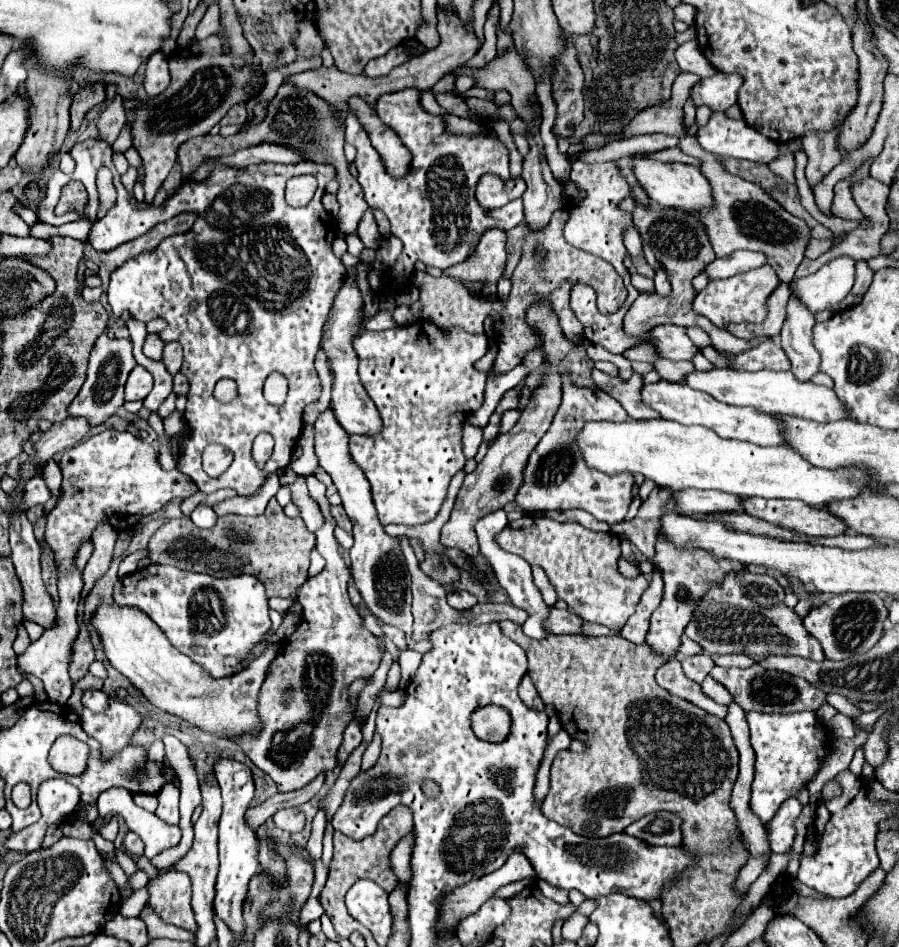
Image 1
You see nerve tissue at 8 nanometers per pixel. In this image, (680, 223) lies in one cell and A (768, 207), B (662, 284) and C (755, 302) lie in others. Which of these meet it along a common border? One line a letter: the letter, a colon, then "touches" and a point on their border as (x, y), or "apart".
A: touches (708, 235)
B: touches (670, 284)
C: touches (704, 316)

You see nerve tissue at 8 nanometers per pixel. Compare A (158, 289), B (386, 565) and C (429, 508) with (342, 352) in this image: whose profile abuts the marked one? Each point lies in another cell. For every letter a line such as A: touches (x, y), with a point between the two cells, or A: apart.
A: touches (329, 312)
B: touches (339, 422)
C: touches (365, 391)

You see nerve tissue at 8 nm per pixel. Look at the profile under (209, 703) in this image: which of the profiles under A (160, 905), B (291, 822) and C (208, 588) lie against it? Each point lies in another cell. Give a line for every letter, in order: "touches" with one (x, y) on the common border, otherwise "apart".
A: apart
B: apart
C: touches (173, 645)

